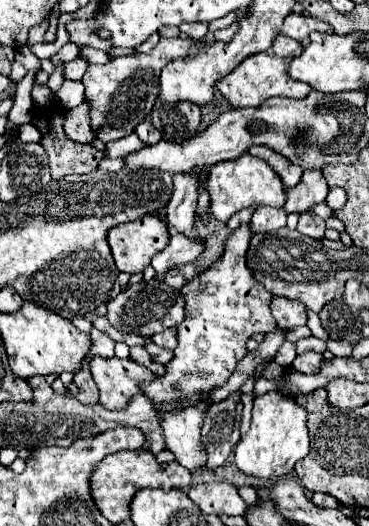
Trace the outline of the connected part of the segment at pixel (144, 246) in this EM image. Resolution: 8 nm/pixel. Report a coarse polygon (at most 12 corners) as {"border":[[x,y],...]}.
{"border":[[154,215],[116,225],[108,245],[116,267],[144,271],[168,241]]}

